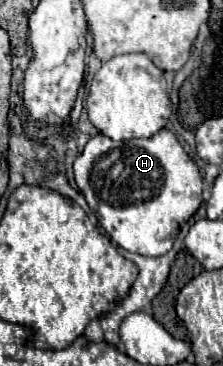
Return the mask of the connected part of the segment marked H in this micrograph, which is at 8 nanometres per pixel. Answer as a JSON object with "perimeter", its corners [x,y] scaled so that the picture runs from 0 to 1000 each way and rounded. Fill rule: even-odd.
{"perimeter":[[[744,350],[673,377],[565,388],[511,388],[466,366],[404,377],[332,443],[332,486],[493,650],[556,683],[637,699],[762,689],[816,612],[915,546],[888,454],[789,366]]]}

